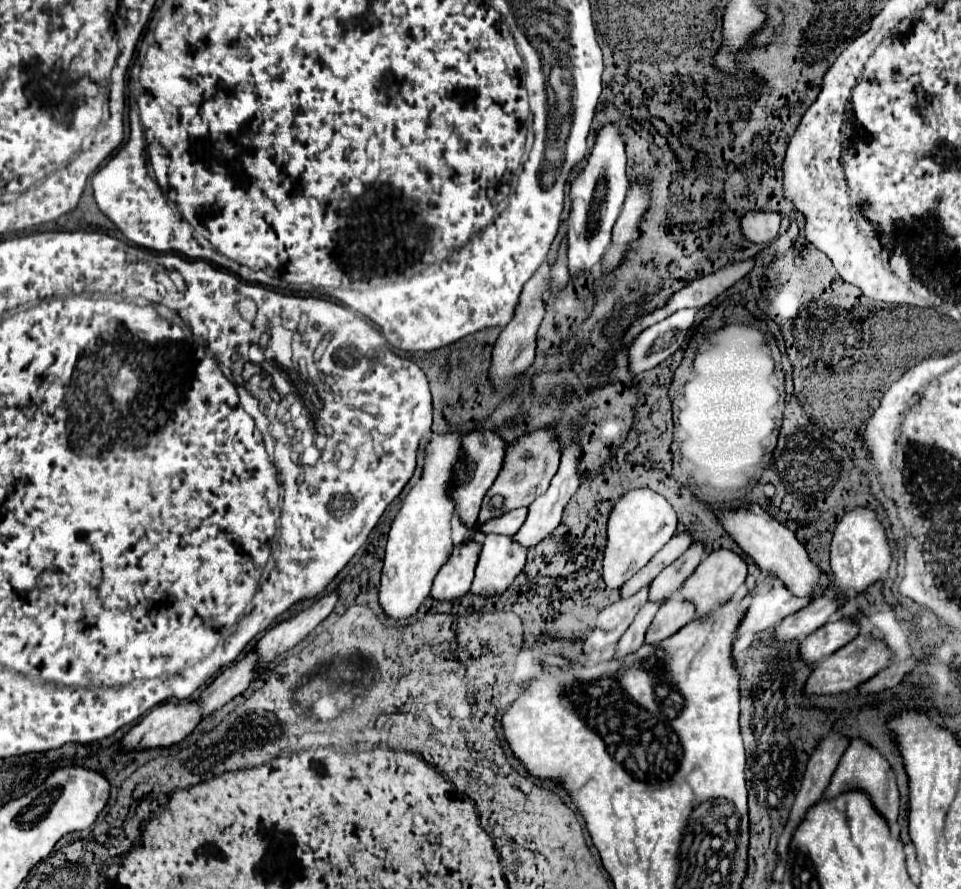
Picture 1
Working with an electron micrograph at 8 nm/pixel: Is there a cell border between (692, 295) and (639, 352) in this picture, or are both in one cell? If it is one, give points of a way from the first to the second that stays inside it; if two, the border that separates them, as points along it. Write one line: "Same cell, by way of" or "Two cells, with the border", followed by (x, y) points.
Two cells, with the border (632, 342), (642, 331), (663, 321), (676, 311), (685, 308), (699, 308)

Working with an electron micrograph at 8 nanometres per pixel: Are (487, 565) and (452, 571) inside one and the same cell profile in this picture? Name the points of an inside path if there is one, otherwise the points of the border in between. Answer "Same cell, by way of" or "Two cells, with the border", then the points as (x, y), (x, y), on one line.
Two cells, with the border (471, 592), (471, 586), (475, 577), (476, 565), (482, 548), (481, 541)

